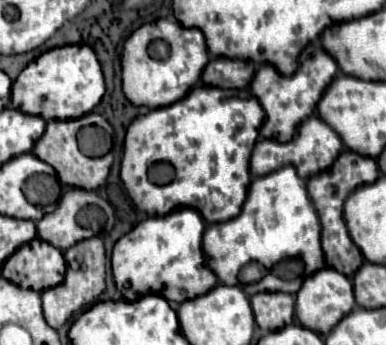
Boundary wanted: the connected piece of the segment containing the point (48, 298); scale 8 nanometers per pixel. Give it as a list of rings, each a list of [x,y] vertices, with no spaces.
[[[99,237],[79,241],[75,247],[67,249],[63,255],[67,259],[67,273],[65,273],[63,283],[41,293],[43,315],[45,315],[45,321],[53,329],[59,329],[63,323],[67,323],[67,319],[73,313],[89,309],[91,303],[95,303],[99,295],[105,291],[105,249]]]

